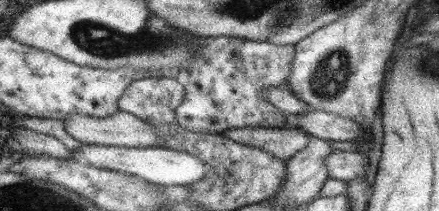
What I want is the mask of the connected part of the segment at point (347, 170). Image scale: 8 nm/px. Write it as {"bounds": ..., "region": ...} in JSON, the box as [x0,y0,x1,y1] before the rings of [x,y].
{"bounds":[326,150,370,181],"region":[[[335,150],[326,157],[328,177],[342,181],[350,181],[354,177],[364,177],[370,169],[370,164],[362,152]]]}

